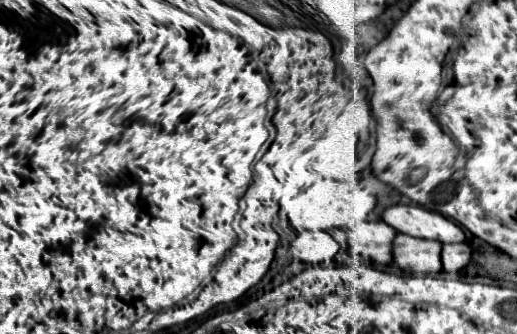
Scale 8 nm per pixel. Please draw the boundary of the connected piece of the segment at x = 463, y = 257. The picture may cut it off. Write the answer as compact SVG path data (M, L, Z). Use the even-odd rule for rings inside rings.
M461 242L461 244L445 244L441 250L441 264L445 272L459 272L465 268L471 260L471 248Z

